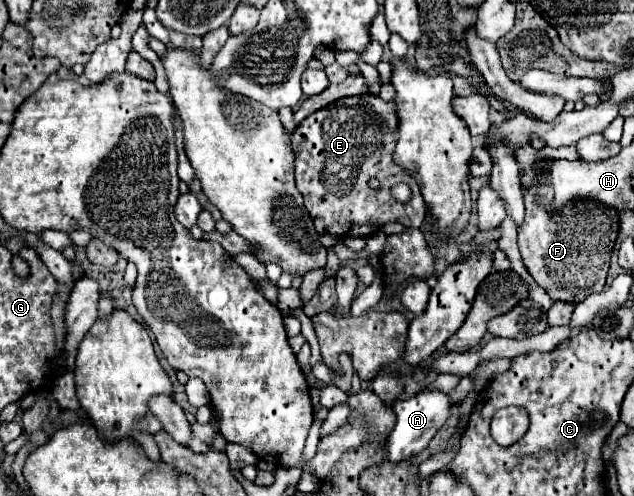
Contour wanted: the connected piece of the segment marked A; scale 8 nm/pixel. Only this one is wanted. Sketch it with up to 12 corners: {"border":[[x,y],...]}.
{"border":[[423,391],[397,401],[387,459],[423,451],[451,413],[449,397]]}

